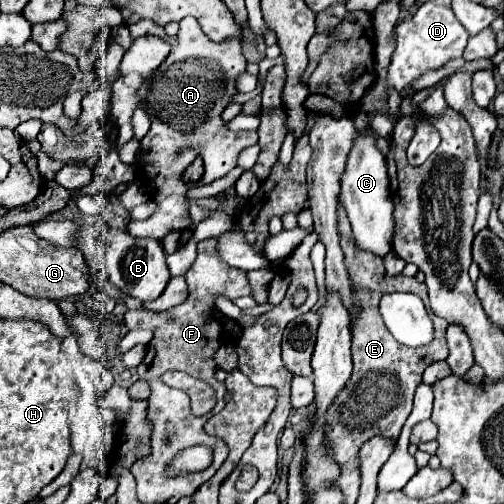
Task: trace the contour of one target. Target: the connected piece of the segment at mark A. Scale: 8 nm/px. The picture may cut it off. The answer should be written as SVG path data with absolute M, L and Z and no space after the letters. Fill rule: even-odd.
M180 23L178 45L170 51L170 55L166 57L164 65L160 65L160 69L152 77L148 77L144 81L144 85L140 87L140 91L138 91L138 99L140 99L144 111L152 119L150 131L140 141L142 143L140 161L142 163L160 165L158 167L160 171L156 175L152 175L148 171L148 173L142 173L140 179L144 179L146 185L150 185L150 193L154 193L154 199L158 201L158 209L146 221L132 221L130 219L128 225L126 225L128 235L132 235L132 237L154 237L154 239L162 239L170 231L188 229L190 227L190 219L184 217L184 201L186 201L184 193L190 187L204 185L204 183L212 183L212 181L224 177L228 171L232 171L236 167L236 161L238 161L240 151L258 143L258 133L256 131L230 131L230 129L224 127L224 121L220 119L222 109L230 103L232 95L236 93L234 79L244 69L246 69L246 59L242 55L242 41L238 37L232 37L232 41L214 43L212 39L208 39L202 33L202 29L200 29L198 23L192 23L192 25L190 23ZM196 155L200 155L204 159L204 175L202 175L200 181L190 183L190 181L184 181L184 171L186 171L188 165L192 165L192 161L194 161Z

